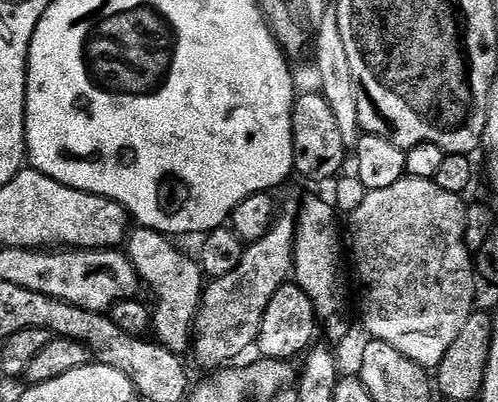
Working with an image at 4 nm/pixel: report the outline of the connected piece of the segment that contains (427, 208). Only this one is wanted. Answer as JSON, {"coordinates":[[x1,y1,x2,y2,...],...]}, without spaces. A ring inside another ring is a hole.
{"coordinates":[[404,178,400,182,396,182,396,186,388,186,384,190,375,192,367,191,363,204,352,214,352,220,354,220,354,264,358,267,358,280,362,283,363,290,366,291,366,301,362,304,362,320,366,323,367,330,371,332,369,335,375,340,400,350,400,354,404,354,404,358,412,358,412,362,416,362,421,368,427,370,439,367,448,354,449,348,460,338,470,316,476,312,474,295,478,292,479,281,476,279,475,257,466,243,466,213,467,205,464,201,456,198,456,194,448,194,448,190,444,190,433,179]]}

